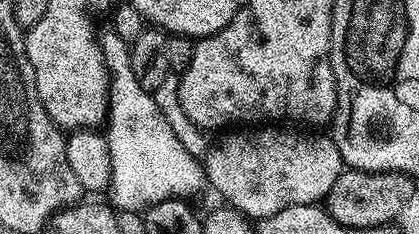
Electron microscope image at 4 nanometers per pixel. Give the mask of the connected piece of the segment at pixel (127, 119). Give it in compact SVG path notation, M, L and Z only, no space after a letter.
M113 28L107 29L107 34L101 35L100 41L102 43L102 55L106 58L106 66L110 69L110 108L108 111L108 125L104 130L104 137L108 144L108 152L110 153L110 163L112 164L112 172L110 177L110 189L108 191L109 197L112 196L113 205L118 210L136 210L139 212L145 212L150 207L155 206L158 202L166 202L170 198L177 198L179 200L189 199L189 194L198 194L207 185L206 171L203 163L199 161L195 155L188 152L188 148L184 148L184 144L180 144L180 140L176 140L176 132L172 132L172 128L168 124L168 120L164 120L164 116L160 112L160 108L156 104L153 93L144 88L140 88L140 80L136 80L136 76L132 72L132 64L130 63L130 43L120 37Z

